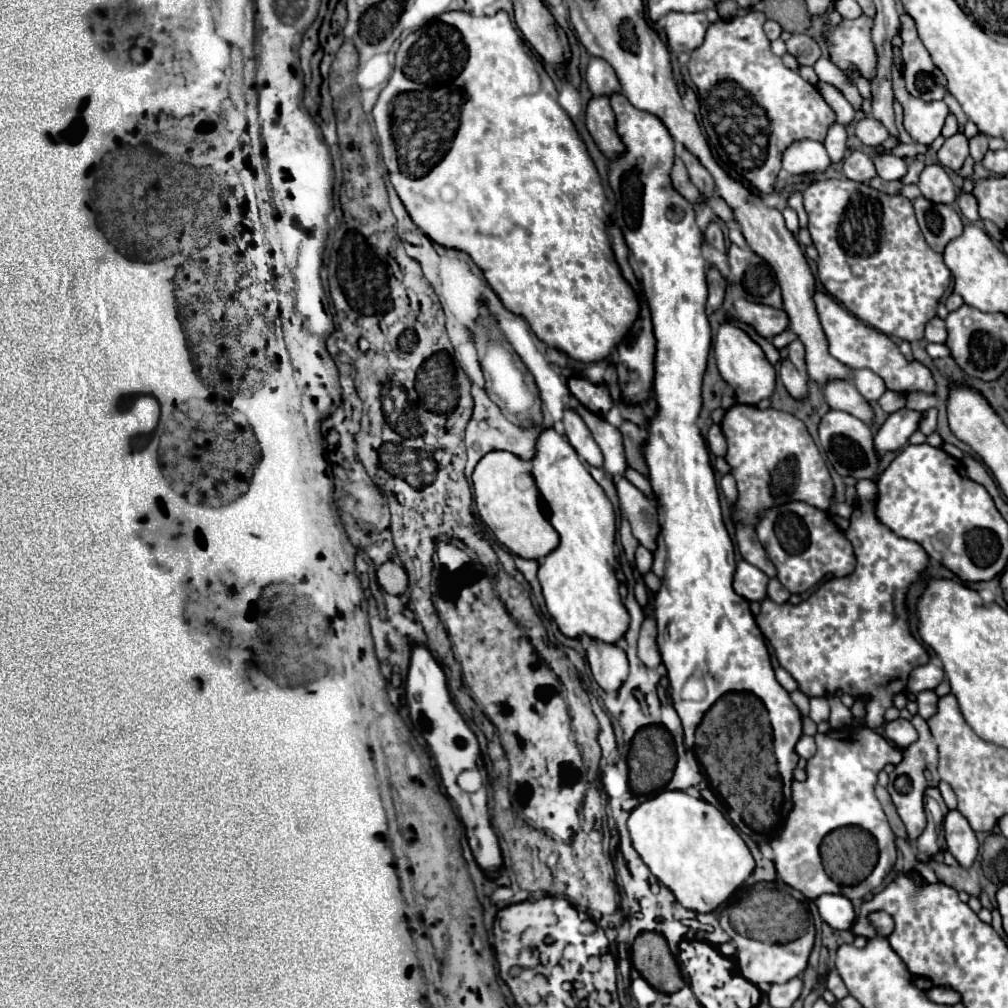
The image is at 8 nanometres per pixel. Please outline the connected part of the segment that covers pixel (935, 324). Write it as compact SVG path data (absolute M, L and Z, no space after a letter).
M933 317L925 327L925 339L931 343L943 343L947 339L947 327L941 317Z

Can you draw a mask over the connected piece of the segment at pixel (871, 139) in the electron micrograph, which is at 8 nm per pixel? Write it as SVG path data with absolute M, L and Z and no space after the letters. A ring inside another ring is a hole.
M865 117L857 123L855 127L855 135L859 137L861 143L869 145L869 147L879 147L883 145L883 141L889 137L887 129L873 117Z

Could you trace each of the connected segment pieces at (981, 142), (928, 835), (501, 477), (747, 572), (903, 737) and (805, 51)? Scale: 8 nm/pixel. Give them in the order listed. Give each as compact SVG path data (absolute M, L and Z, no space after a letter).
M983 133L971 137L971 139L969 139L969 151L971 151L971 157L973 157L975 161L981 161L981 157L983 157L985 151L987 151L987 137L985 137Z
M929 821L922 834L914 842L916 850L919 851L917 859L921 859L923 863L927 863L937 851L944 851L947 849L947 844L944 837L943 830L937 833L937 827L933 821Z
M489 451L473 471L473 491L483 523L515 555L525 559L543 559L557 547L559 535L539 509L539 493L527 461L509 451Z
M743 559L737 563L733 589L747 601L763 601L767 597L767 581L769 577L761 569L753 567Z
M901 717L885 723L885 735L887 739L891 739L895 745L901 745L901 747L907 747L917 739L917 731L911 725L911 721L901 719Z
M793 35L787 41L787 51L799 61L799 65L815 65L821 57L819 45L809 35Z

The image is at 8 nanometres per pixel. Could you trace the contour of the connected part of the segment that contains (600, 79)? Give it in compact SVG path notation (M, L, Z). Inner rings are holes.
M591 59L587 65L587 73L585 73L587 85L591 89L591 93L597 95L607 95L611 97L613 93L621 93L621 83L613 71L613 67L603 61L603 59Z

